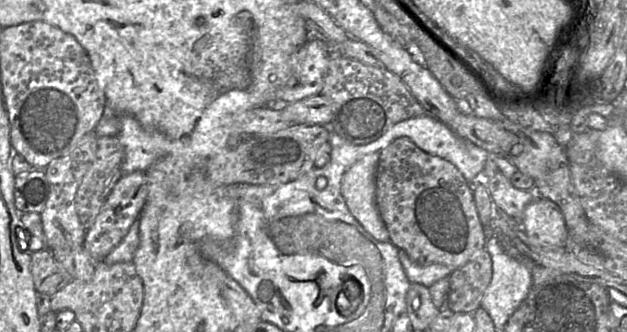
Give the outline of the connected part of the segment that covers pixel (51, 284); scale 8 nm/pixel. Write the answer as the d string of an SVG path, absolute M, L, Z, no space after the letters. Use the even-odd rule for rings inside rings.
M48 249L31 253L30 268L36 291L51 297L74 280Z

